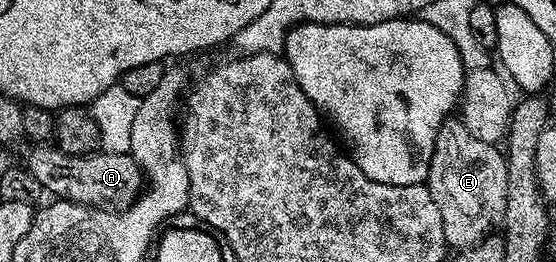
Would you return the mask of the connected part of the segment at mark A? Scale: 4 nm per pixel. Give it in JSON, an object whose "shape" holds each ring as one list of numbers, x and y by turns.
{"shape":[[35,144,24,161,25,168,42,185,47,194,78,205,117,211,127,209,138,199,144,185,144,174,129,153,99,151,88,155,68,155,53,144]]}

